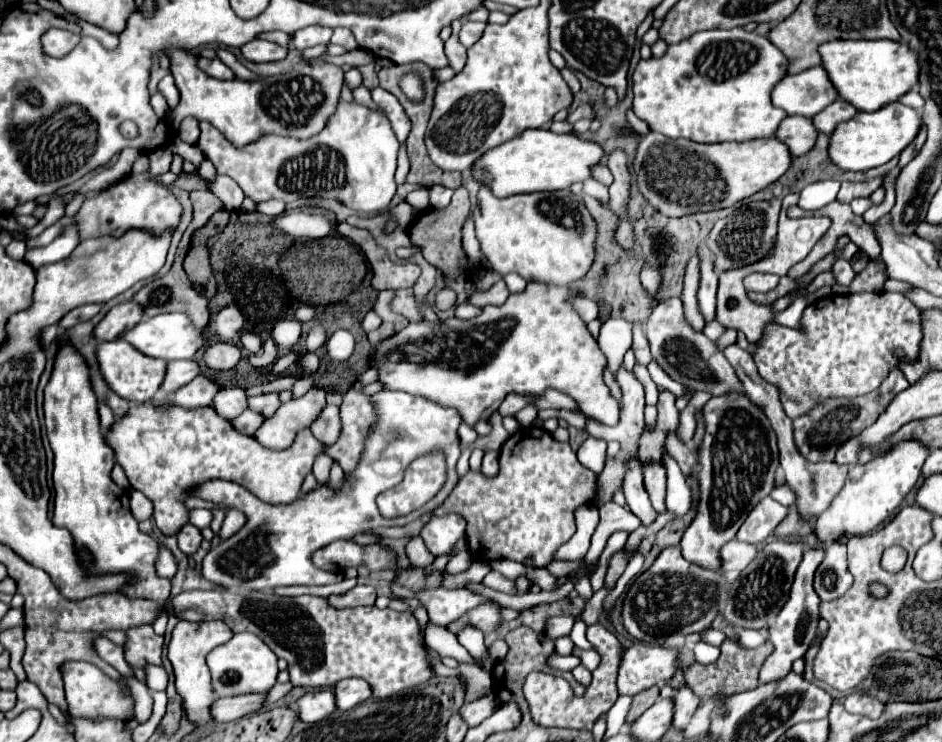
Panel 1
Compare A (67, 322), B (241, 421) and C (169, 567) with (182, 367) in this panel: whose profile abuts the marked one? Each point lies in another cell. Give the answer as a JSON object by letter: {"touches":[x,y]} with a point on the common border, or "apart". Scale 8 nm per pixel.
{"A":"apart","B":"apart","C":"apart"}

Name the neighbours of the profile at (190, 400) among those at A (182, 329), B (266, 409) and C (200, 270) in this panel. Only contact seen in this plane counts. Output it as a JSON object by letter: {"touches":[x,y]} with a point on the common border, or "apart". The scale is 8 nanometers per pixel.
{"A":"apart","B":"apart","C":"apart"}

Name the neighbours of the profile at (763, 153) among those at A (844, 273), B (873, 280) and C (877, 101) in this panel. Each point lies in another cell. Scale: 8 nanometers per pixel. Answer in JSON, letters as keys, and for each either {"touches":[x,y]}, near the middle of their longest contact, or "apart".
{"A":"apart","B":"apart","C":"apart"}

